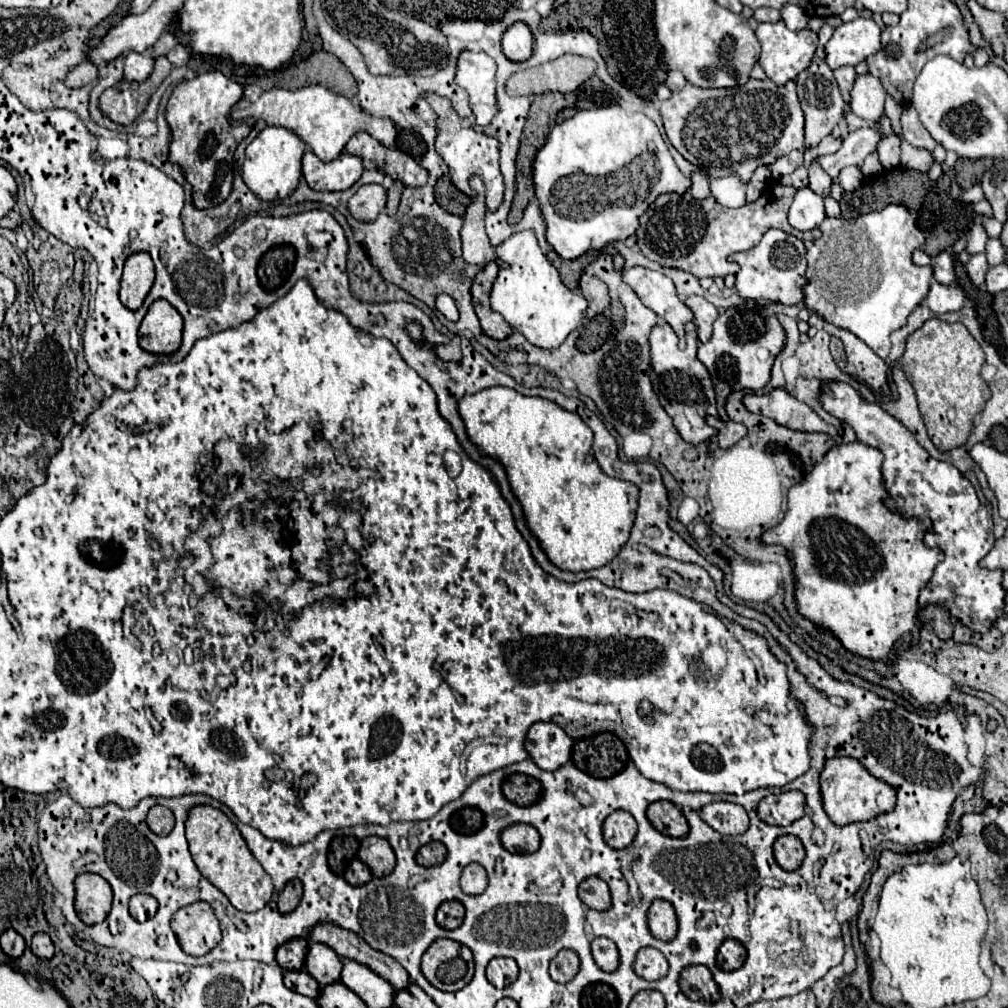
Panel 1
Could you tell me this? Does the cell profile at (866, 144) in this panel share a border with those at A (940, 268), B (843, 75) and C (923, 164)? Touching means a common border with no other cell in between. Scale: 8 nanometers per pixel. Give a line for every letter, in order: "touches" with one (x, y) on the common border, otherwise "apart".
A: apart
B: apart
C: apart

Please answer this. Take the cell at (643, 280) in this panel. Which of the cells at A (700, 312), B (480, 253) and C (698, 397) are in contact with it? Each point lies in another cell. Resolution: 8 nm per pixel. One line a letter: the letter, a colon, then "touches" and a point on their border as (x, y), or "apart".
A: touches (689, 309)
B: apart
C: touches (674, 330)

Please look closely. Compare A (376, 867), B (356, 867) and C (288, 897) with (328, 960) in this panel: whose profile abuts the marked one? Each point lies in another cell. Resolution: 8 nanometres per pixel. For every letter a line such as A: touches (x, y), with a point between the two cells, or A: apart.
A: apart
B: apart
C: apart

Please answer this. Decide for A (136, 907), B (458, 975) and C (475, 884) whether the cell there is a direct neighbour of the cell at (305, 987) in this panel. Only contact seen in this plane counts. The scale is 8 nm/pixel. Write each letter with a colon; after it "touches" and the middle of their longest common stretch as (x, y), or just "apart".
A: apart
B: apart
C: apart

